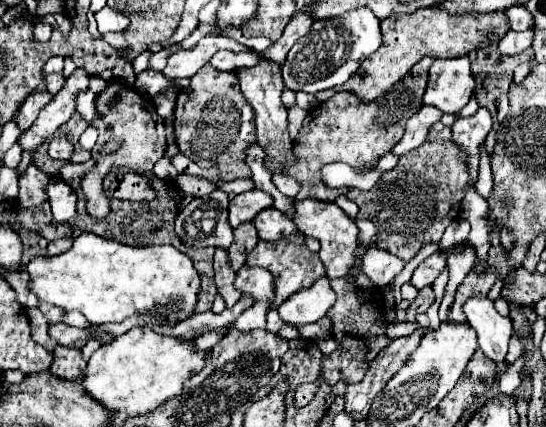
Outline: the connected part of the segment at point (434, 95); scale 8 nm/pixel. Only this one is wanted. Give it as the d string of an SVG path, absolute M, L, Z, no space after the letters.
M469 57L433 61L423 103L433 105L443 113L457 115L469 103L475 87L469 65Z

